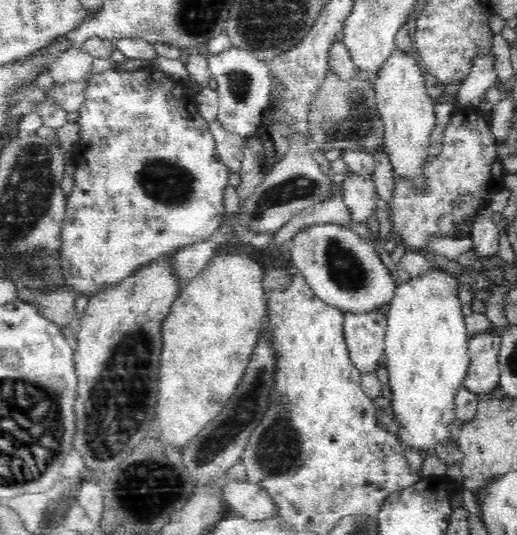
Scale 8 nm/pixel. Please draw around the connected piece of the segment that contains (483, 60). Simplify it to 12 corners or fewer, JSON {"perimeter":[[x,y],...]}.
{"perimeter":[[492,51],[472,60],[455,88],[458,107],[479,107],[498,85]]}

